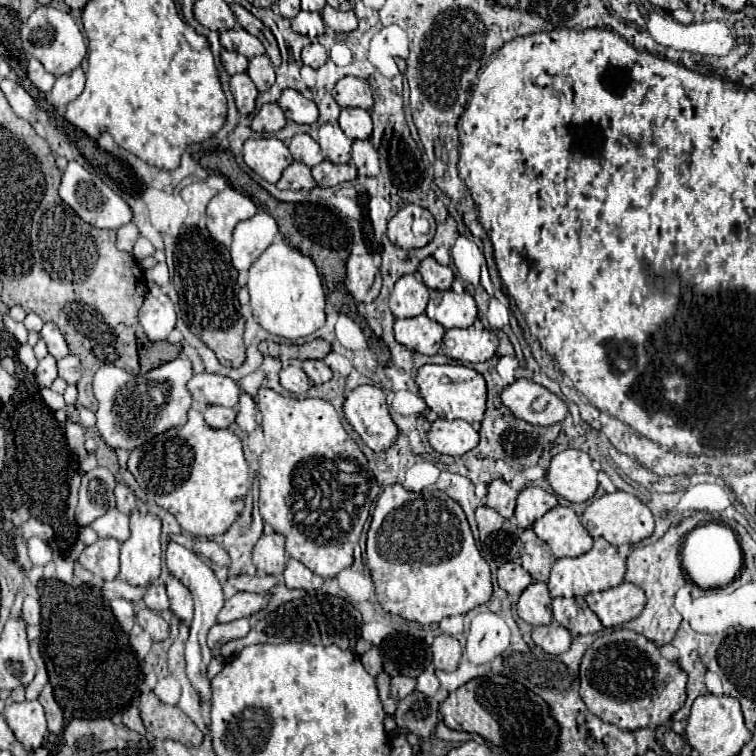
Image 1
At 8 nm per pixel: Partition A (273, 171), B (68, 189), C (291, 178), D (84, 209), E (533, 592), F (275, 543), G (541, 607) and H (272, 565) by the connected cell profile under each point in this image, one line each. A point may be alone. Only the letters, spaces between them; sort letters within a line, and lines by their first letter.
A
B D
C
E G
F H

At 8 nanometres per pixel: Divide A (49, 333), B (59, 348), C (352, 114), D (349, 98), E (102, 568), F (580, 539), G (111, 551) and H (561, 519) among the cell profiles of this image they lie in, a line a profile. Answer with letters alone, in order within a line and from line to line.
A B
C
D
E G
F H

